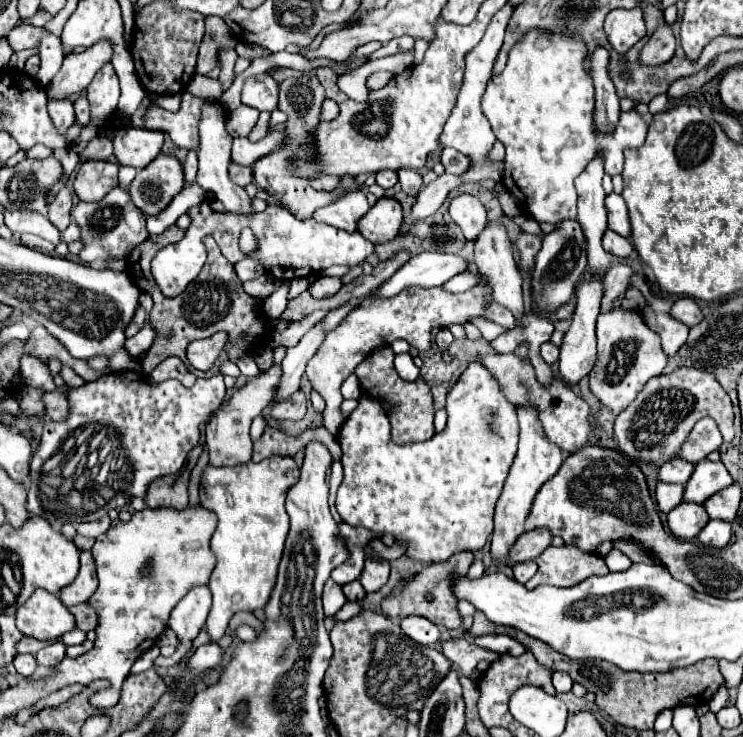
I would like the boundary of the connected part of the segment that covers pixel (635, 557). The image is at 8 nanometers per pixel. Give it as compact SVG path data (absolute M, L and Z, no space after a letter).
M615 541L613 543L615 545L615 549L619 549L619 551L623 551L631 561L641 561L641 563L657 563L657 561L653 561L651 557L647 557L639 547L637 547L637 543L631 543L631 541Z

